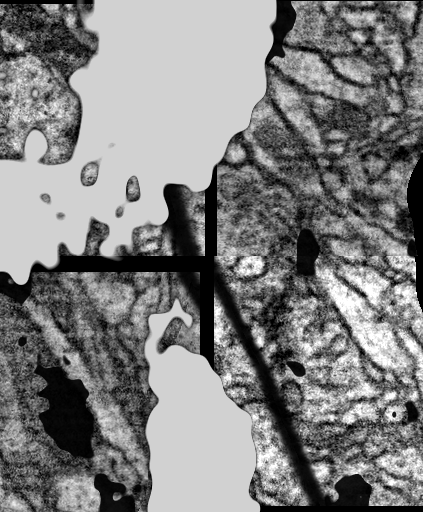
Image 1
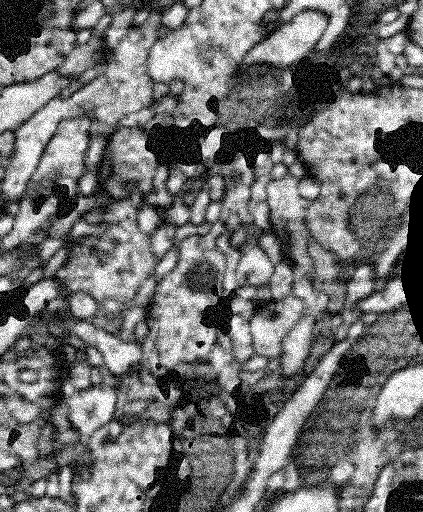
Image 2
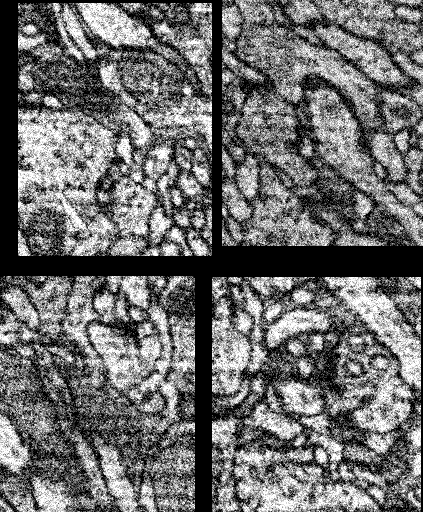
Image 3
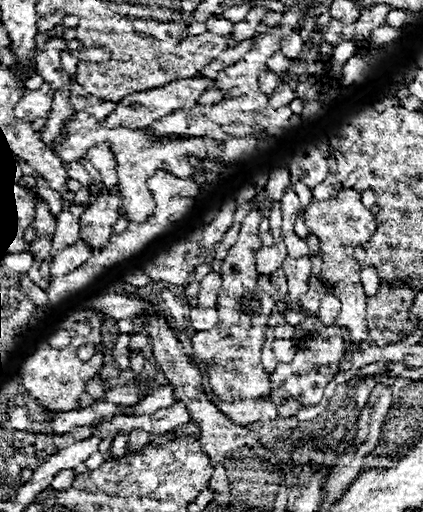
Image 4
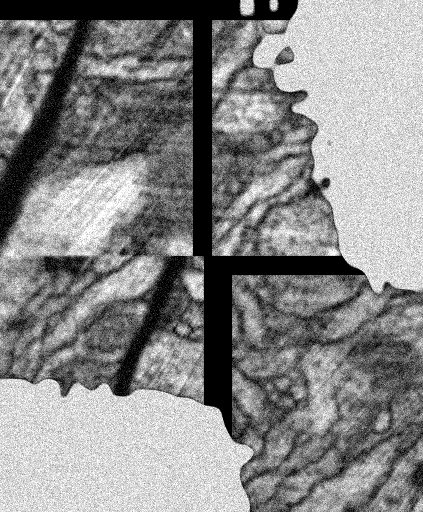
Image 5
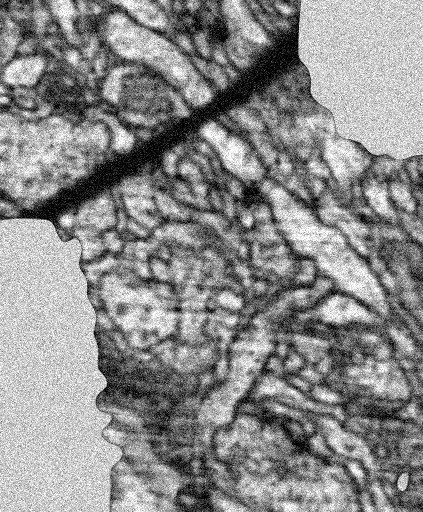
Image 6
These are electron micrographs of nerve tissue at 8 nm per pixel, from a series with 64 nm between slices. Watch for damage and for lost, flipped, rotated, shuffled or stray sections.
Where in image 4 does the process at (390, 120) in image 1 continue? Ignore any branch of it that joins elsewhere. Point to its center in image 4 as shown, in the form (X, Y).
(76, 171)

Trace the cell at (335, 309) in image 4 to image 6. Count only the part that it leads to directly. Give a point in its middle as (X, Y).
(112, 239)

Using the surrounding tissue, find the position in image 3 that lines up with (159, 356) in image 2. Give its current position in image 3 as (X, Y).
(244, 382)

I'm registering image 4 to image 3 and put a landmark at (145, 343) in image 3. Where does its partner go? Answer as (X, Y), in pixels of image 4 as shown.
(289, 349)

